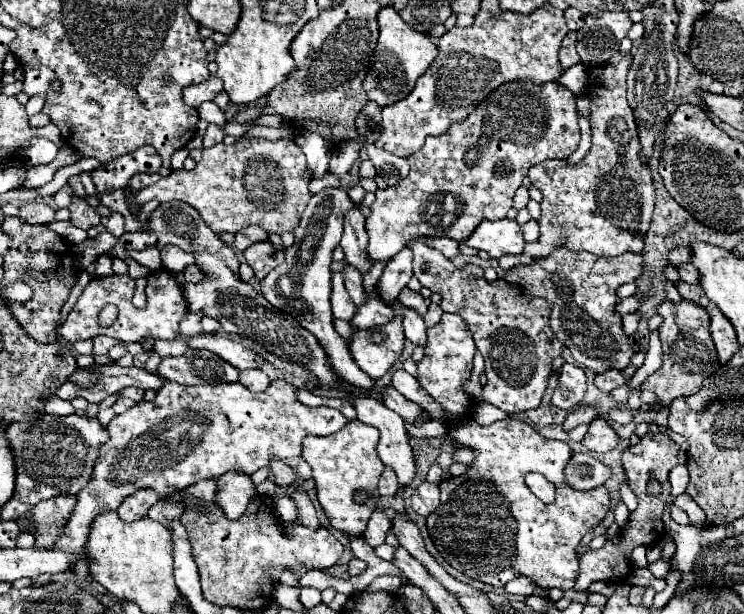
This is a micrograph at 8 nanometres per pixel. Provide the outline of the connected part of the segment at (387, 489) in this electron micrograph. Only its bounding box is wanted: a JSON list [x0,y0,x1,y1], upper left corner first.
[378,467,398,497]

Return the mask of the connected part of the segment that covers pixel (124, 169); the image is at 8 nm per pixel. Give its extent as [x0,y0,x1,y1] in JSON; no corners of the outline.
[92,147,162,193]

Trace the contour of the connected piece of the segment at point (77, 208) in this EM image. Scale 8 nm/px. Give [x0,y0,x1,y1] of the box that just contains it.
[68,195,100,229]

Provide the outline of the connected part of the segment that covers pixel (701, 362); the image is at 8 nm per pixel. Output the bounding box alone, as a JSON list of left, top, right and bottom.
[642,301,718,411]

